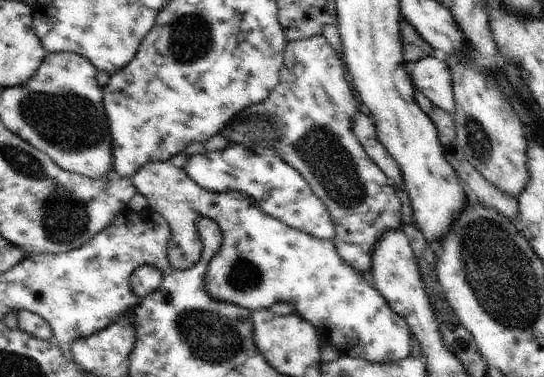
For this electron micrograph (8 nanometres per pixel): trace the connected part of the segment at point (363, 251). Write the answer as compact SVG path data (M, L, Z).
M315 35L304 41L290 41L286 44L284 63L279 75L280 81L270 92L267 100L246 107L239 113L240 117L236 114L233 119L240 121L244 115L252 118L260 117L266 119L266 125L272 125L274 131L278 131L279 140L276 141L276 147L270 154L278 155L304 176L310 189L330 212L336 232L332 243L338 249L340 259L360 275L369 277L372 271L374 247L378 247L378 241L386 231L401 230L402 213L400 213L400 199L396 197L392 181L370 161L370 157L358 143L356 135L352 133L352 119L358 113L358 103L348 87L342 58L323 35Z

